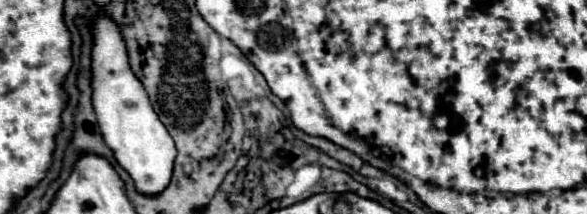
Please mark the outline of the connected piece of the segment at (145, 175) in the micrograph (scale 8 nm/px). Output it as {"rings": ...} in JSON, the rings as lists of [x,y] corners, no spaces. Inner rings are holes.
{"rings":[[[99,16],[93,24],[93,108],[103,134],[105,144],[113,150],[119,166],[133,178],[135,190],[143,196],[161,194],[173,176],[173,162],[177,156],[175,142],[153,110],[143,84],[131,74],[127,48],[119,26],[107,16]]]}

